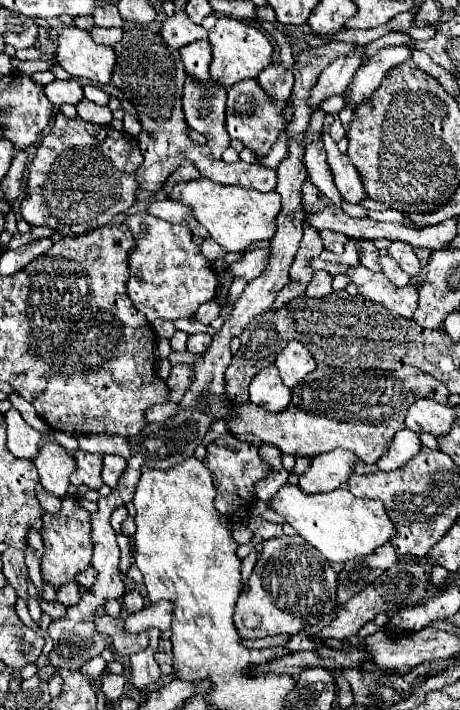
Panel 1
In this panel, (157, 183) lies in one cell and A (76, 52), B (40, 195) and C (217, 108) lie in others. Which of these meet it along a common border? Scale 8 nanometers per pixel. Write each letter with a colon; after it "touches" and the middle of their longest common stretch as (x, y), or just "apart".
A: touches (115, 64)
B: touches (140, 164)
C: touches (182, 104)

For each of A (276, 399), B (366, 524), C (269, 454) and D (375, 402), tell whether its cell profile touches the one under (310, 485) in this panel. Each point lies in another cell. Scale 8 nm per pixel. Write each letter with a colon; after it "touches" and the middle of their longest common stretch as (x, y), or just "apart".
A: apart
B: touches (315, 492)
C: apart
D: touches (341, 448)

